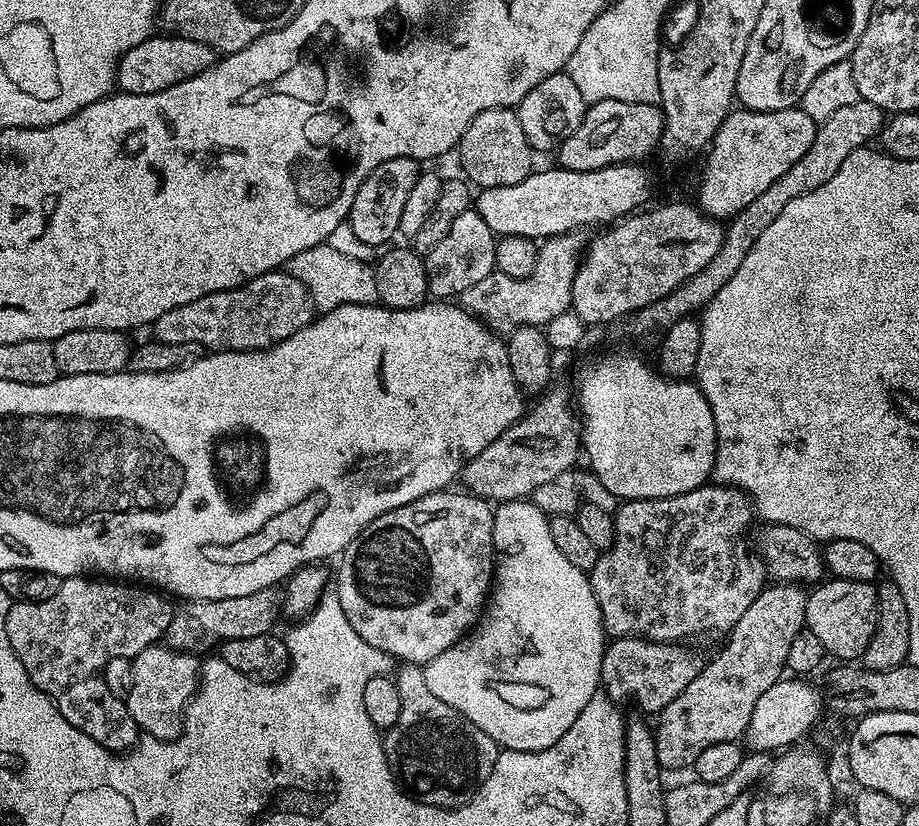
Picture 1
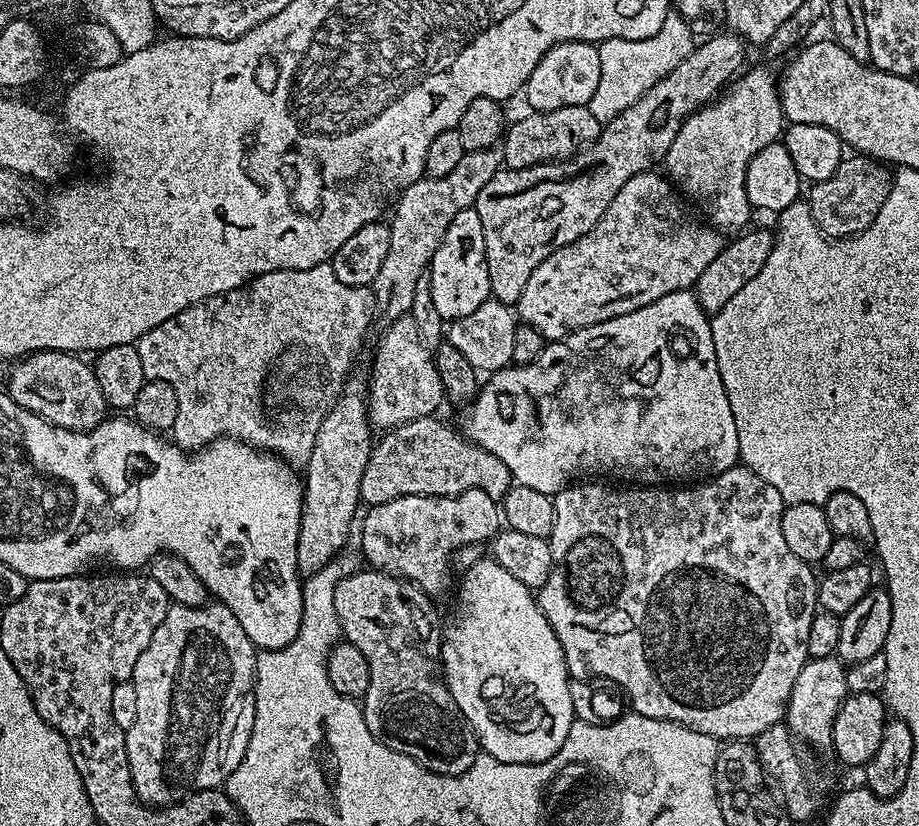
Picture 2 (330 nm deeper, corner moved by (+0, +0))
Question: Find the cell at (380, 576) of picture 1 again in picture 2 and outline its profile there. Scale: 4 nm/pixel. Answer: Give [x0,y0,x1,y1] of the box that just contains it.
[360,490,502,597]

